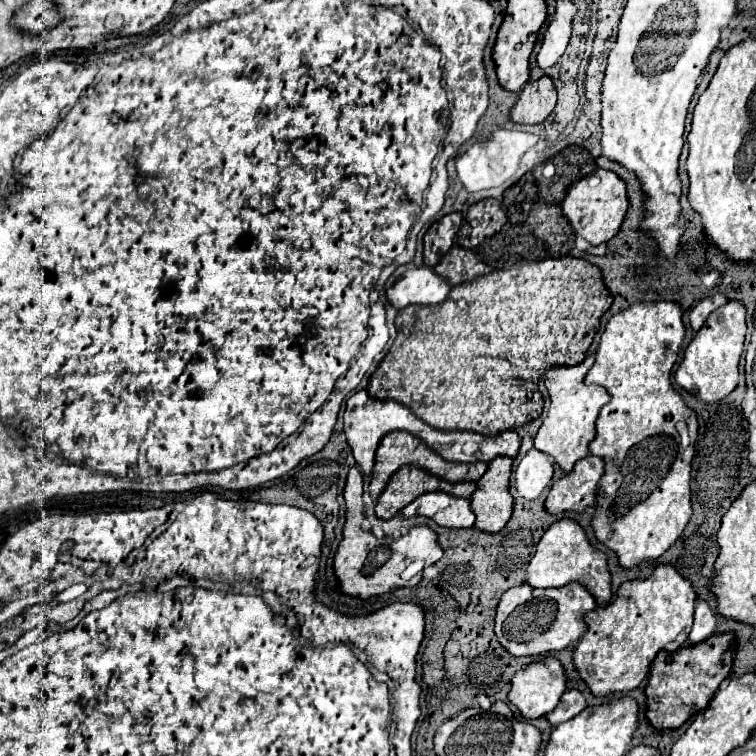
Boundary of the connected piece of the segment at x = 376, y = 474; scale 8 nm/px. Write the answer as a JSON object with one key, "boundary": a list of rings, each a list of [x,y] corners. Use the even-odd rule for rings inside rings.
{"boundary":[[[390,432],[390,434],[384,436],[384,440],[380,442],[380,446],[376,450],[376,464],[374,464],[374,472],[372,472],[370,484],[368,484],[368,490],[370,490],[370,494],[372,494],[374,500],[378,500],[378,494],[382,494],[382,490],[386,488],[386,484],[394,476],[394,472],[398,472],[406,464],[418,466],[418,468],[430,472],[432,476],[442,478],[442,480],[448,480],[448,482],[476,482],[476,480],[480,480],[484,476],[484,472],[488,468],[488,464],[484,464],[484,462],[476,462],[476,464],[444,462],[438,454],[434,454],[424,442],[420,442],[412,434],[406,434],[406,432]]]}

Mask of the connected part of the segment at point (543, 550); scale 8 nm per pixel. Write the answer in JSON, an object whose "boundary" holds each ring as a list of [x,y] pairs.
{"boundary":[[[562,518],[554,522],[540,538],[536,546],[536,554],[526,568],[526,582],[530,582],[530,586],[534,588],[560,588],[568,582],[580,582],[594,596],[598,606],[606,606],[612,600],[606,556],[588,542],[580,524],[570,518]]]}

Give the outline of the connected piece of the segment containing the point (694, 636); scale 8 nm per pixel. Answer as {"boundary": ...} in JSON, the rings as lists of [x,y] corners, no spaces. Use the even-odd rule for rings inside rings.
{"boundary":[[[698,600],[696,610],[694,610],[694,626],[688,636],[688,646],[708,640],[714,634],[714,630],[716,630],[716,616],[712,614],[708,602]]]}

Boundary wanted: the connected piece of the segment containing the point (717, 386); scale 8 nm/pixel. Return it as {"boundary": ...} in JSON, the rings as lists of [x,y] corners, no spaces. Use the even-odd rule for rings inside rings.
{"boundary":[[[728,302],[708,316],[704,326],[692,338],[684,350],[684,358],[674,374],[674,380],[692,396],[704,404],[714,406],[726,398],[738,384],[738,362],[744,348],[746,336],[746,308],[740,302]]]}

